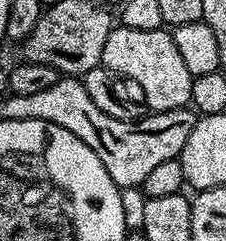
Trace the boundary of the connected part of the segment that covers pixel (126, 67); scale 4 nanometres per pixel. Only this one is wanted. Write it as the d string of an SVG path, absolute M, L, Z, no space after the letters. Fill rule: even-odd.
M114 25L107 36L107 44L103 44L101 65L114 76L122 74L130 78L141 89L140 97L150 111L183 110L191 103L193 77L179 57L175 40L168 29L144 30Z

